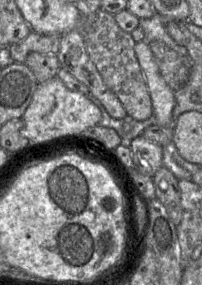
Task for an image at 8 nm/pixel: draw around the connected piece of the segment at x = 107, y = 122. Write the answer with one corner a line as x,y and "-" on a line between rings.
90,93
86,96
99,108
101,112
101,120
99,125
102,127
114,129
122,139
121,145
129,145
131,140
140,136
146,128
152,125
157,125
156,119
153,115
144,121
136,121
129,115
123,119
114,119
107,113
105,107
96,97

